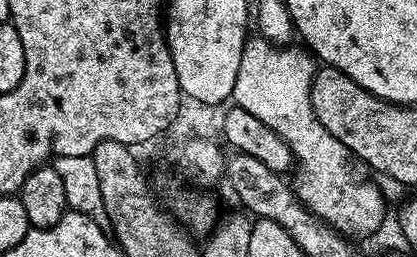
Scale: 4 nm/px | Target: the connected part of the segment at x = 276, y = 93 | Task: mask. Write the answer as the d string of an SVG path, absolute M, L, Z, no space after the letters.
M259 35L251 36L247 40L240 59L240 71L236 75L236 87L232 98L233 104L239 109L256 115L256 119L260 119L260 123L268 123L268 127L272 127L272 131L276 131L276 135L280 135L284 139L284 143L288 143L288 147L294 152L296 162L292 188L310 212L315 213L320 220L327 221L337 233L347 239L370 237L385 223L388 202L373 180L365 181L354 170L355 158L350 150L344 147L344 143L340 143L340 139L328 135L328 131L324 131L324 123L320 123L320 119L316 119L316 111L312 111L312 99L310 98L312 79L316 72L316 61L305 48L294 48L274 45Z

